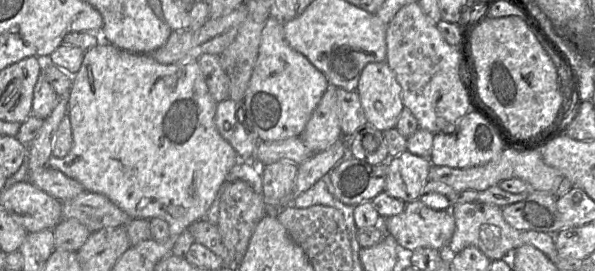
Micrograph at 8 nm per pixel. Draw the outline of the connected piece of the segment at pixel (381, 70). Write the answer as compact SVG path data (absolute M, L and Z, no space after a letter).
M386 61L368 63L356 92L367 122L380 131L394 128L402 109L402 89Z

